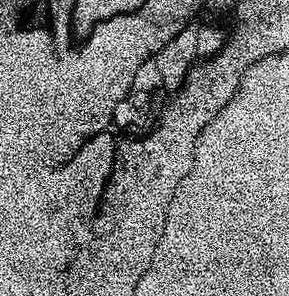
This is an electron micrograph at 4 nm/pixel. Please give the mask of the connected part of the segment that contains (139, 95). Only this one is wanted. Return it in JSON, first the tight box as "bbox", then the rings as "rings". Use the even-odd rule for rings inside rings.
{"bbox":[114,21,225,126],"rings":[[[193,21],[191,26],[182,28],[182,32],[178,32],[178,36],[170,40],[170,44],[166,44],[158,53],[150,56],[150,60],[146,60],[142,68],[138,68],[131,90],[116,106],[114,119],[116,126],[122,122],[136,122],[136,118],[147,116],[153,109],[152,98],[179,90],[180,85],[184,83],[184,77],[191,72],[197,62],[212,57],[224,47],[225,31],[223,29],[220,31],[218,27],[211,26],[208,22],[200,21]]]}

